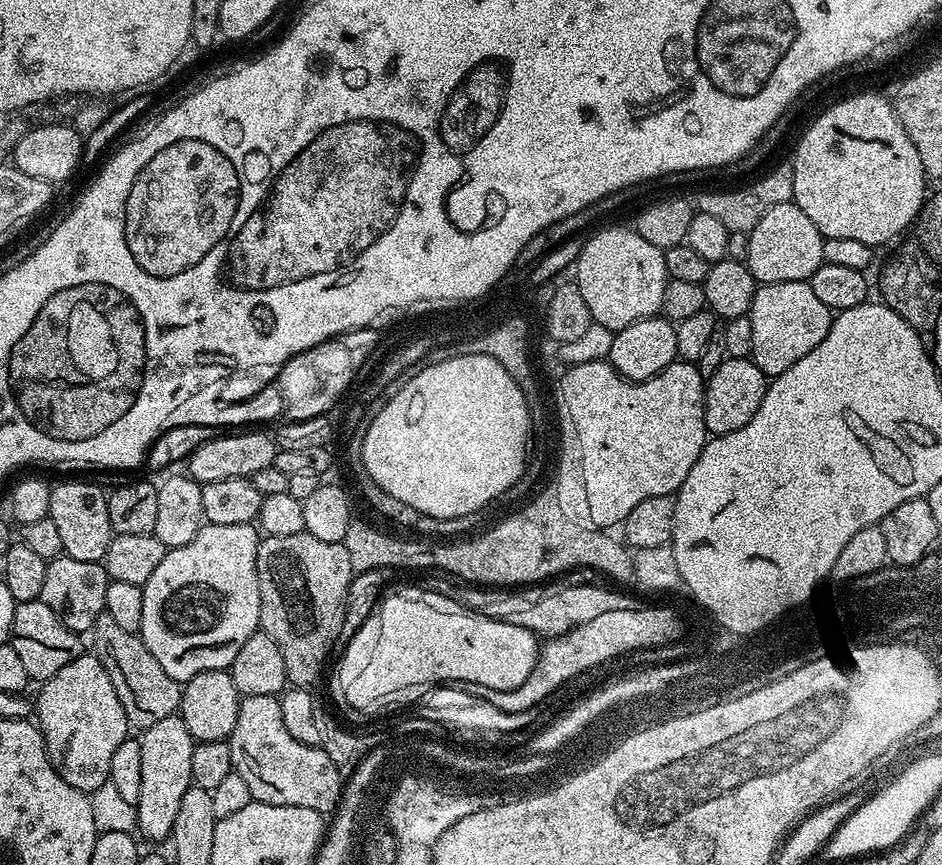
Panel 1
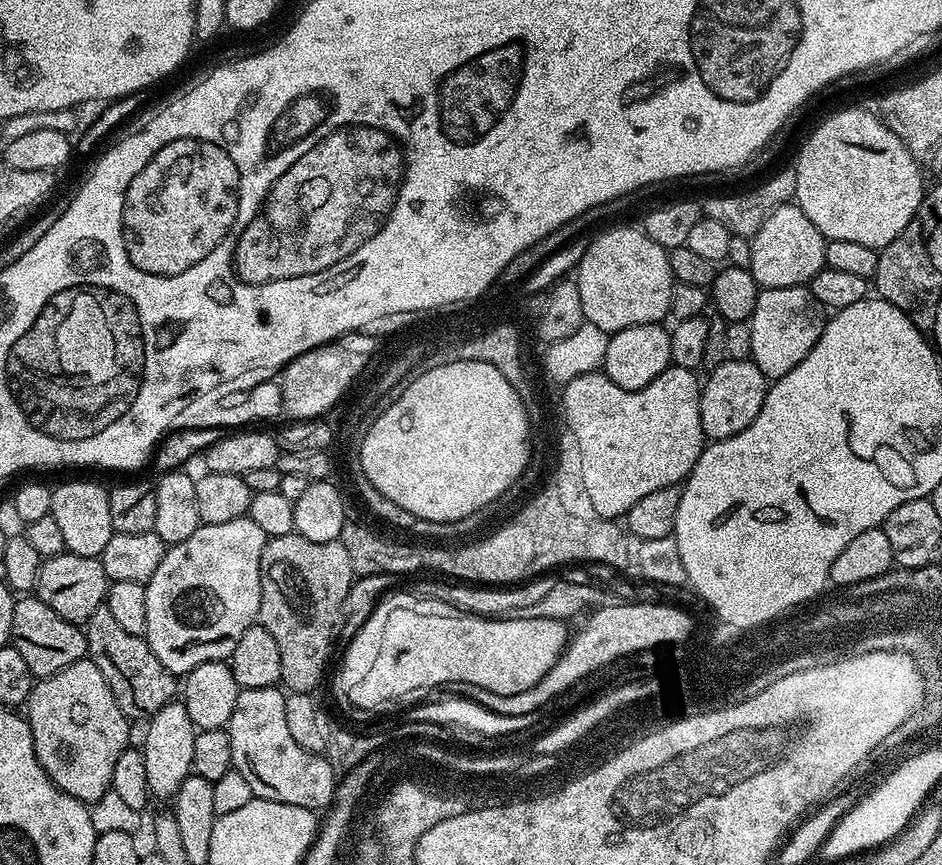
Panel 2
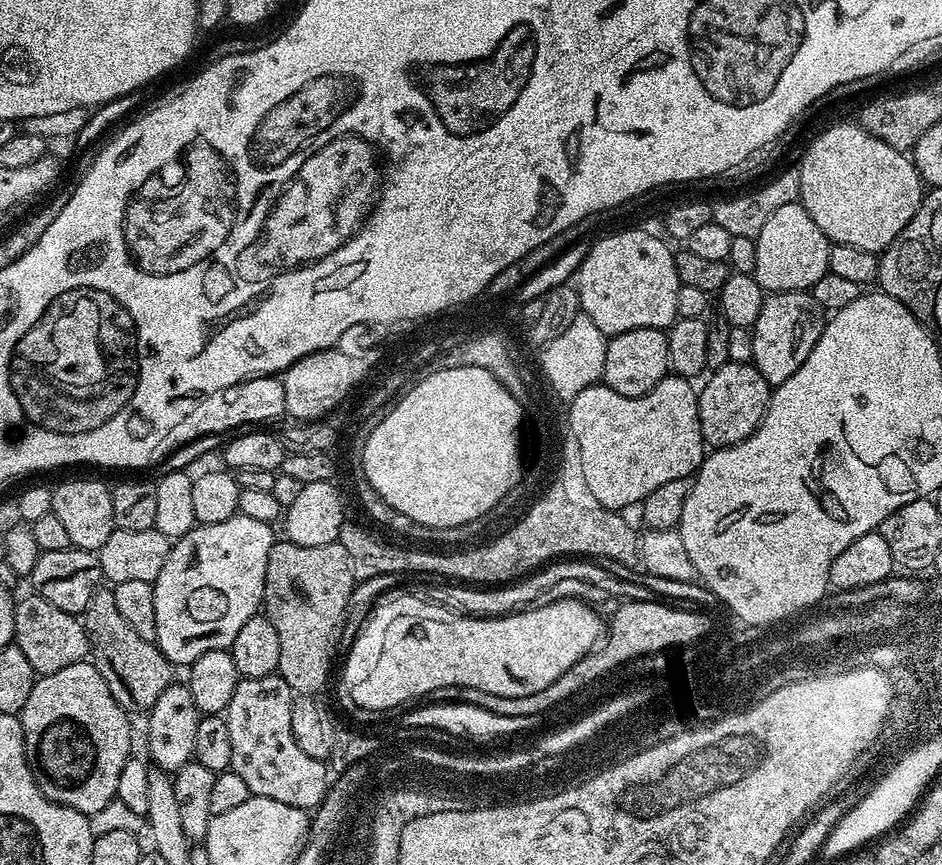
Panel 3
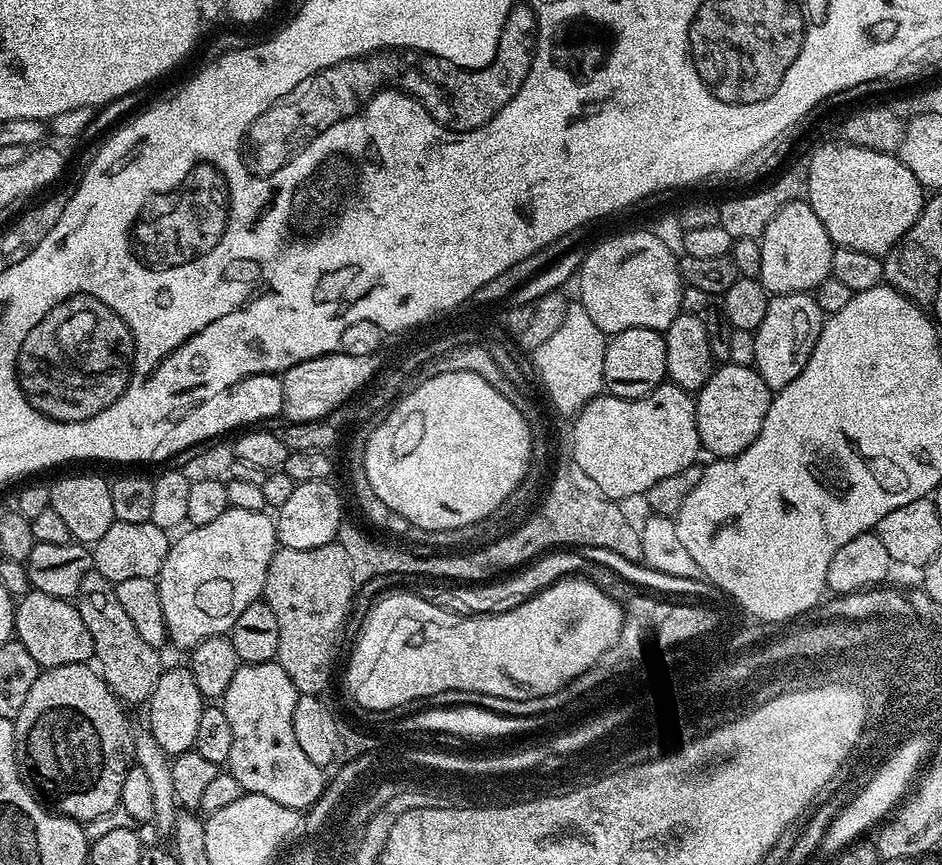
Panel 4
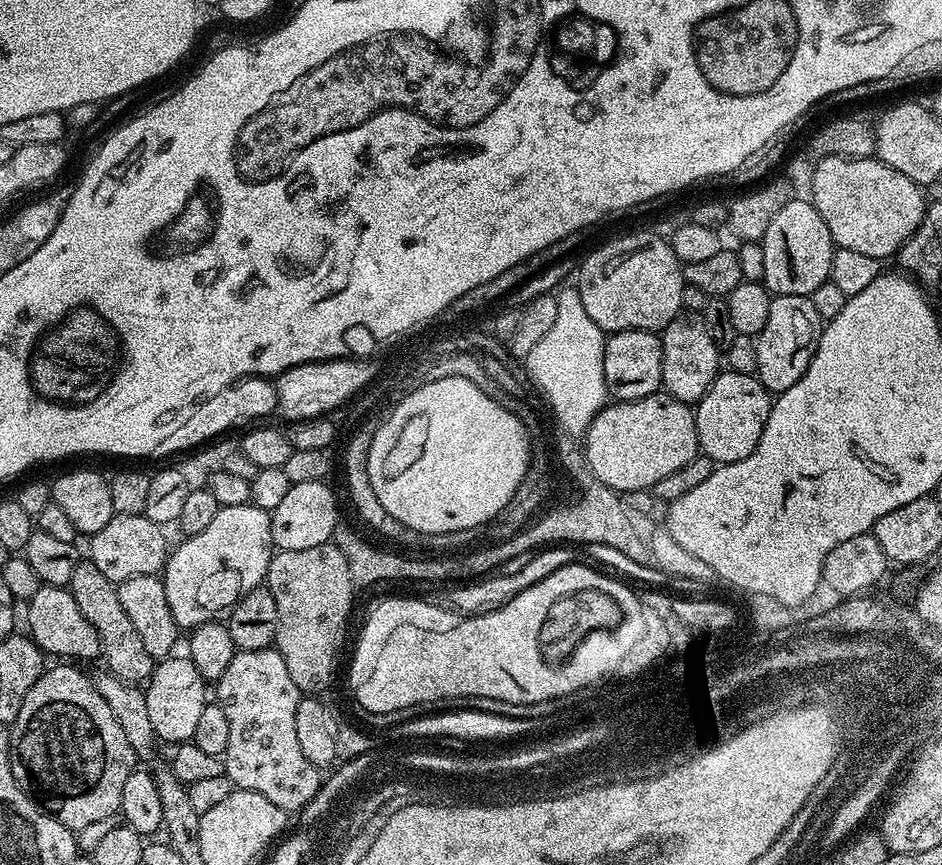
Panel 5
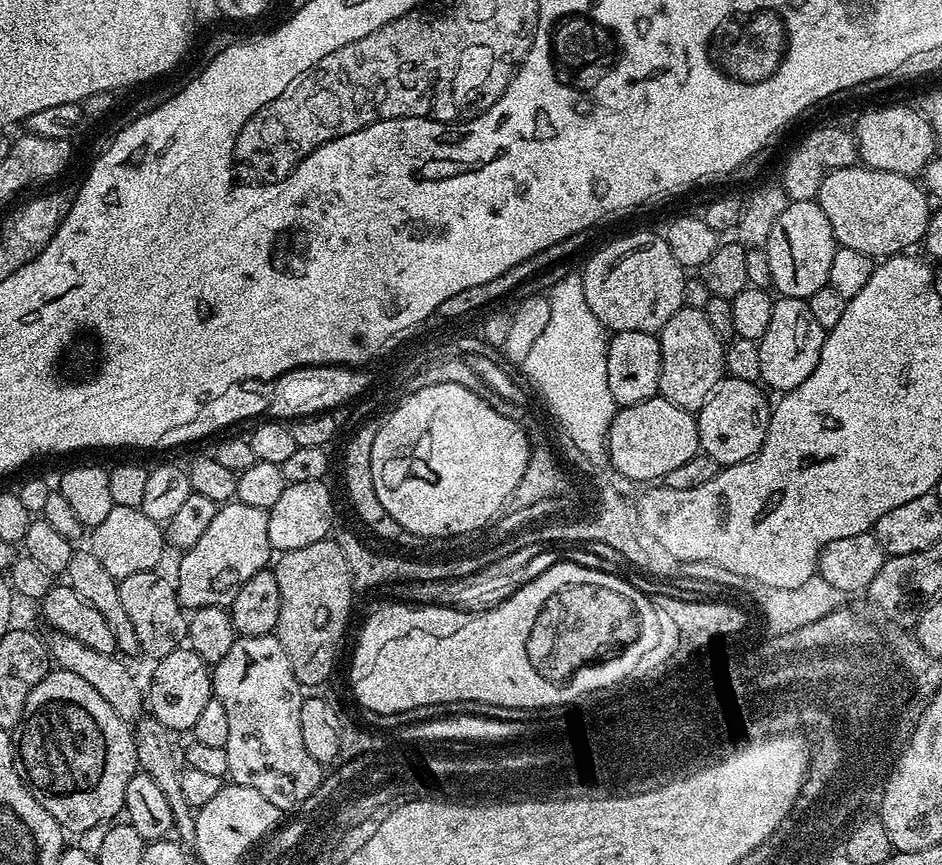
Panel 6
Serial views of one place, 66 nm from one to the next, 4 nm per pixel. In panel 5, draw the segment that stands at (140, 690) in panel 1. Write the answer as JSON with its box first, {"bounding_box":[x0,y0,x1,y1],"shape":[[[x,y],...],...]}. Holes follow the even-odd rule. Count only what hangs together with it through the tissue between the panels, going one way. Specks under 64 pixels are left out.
{"bounding_box":[67,559,154,682],"shape":[[[81,559],[80,564],[74,568],[67,587],[72,593],[74,602],[78,602],[78,610],[86,614],[90,624],[98,630],[100,639],[100,656],[108,663],[107,671],[125,682],[144,682],[152,675],[154,657],[146,654],[146,646],[138,630],[134,630],[126,610],[122,610],[122,602],[118,602],[116,585],[94,566],[91,560]]]}

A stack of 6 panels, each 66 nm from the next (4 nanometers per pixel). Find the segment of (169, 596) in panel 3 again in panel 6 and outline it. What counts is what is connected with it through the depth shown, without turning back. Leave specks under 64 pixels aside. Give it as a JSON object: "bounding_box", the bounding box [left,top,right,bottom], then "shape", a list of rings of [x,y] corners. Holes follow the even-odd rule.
{"bounding_box":[174,502,274,609],"shape":[[[229,502],[217,507],[202,538],[198,538],[198,542],[194,542],[194,546],[190,546],[181,555],[184,557],[180,560],[180,569],[174,575],[176,593],[185,609],[204,608],[207,604],[231,605],[240,587],[249,578],[254,578],[254,574],[269,567],[274,549],[270,546],[267,521],[267,511],[258,506]]]}

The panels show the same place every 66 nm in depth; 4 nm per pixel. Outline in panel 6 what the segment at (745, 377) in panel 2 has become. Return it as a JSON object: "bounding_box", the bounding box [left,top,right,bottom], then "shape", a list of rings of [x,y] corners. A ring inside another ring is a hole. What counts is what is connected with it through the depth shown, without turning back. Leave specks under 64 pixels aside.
{"bounding_box":[695,376,772,466],"shape":[[[728,376],[712,391],[708,401],[695,413],[700,452],[721,466],[746,462],[758,455],[770,426],[772,408],[764,397],[765,389],[757,382]]]}

